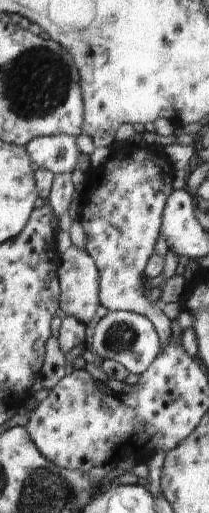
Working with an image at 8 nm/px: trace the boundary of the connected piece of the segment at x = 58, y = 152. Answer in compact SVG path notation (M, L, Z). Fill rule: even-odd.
M70 135L36 137L28 142L26 148L32 162L52 174L72 173L81 153L76 145L76 137Z

